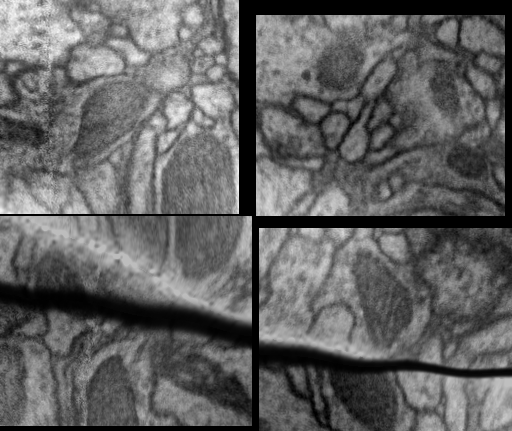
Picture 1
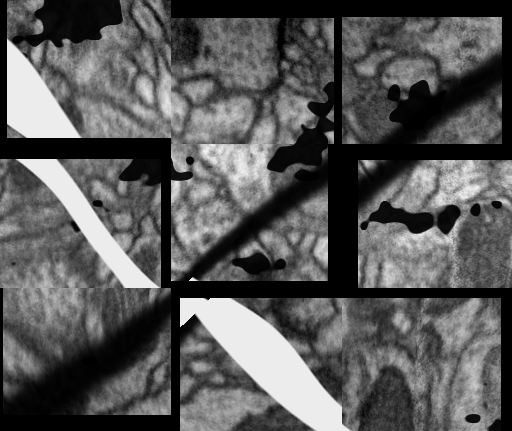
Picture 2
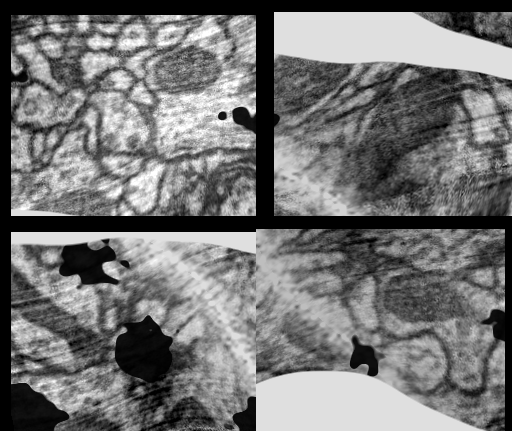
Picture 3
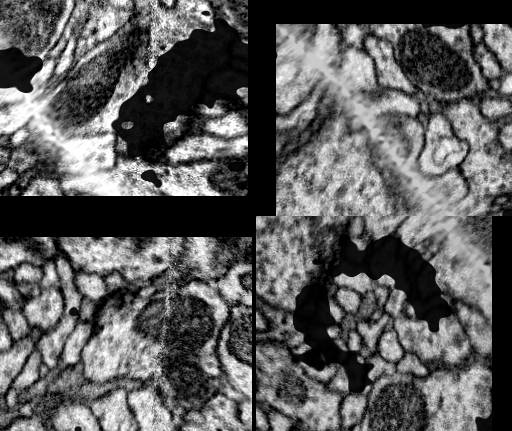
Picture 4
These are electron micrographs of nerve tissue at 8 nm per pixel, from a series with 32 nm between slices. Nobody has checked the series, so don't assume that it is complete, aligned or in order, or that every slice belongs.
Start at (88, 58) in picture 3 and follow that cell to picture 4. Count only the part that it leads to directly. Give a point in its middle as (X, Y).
(370, 331)

